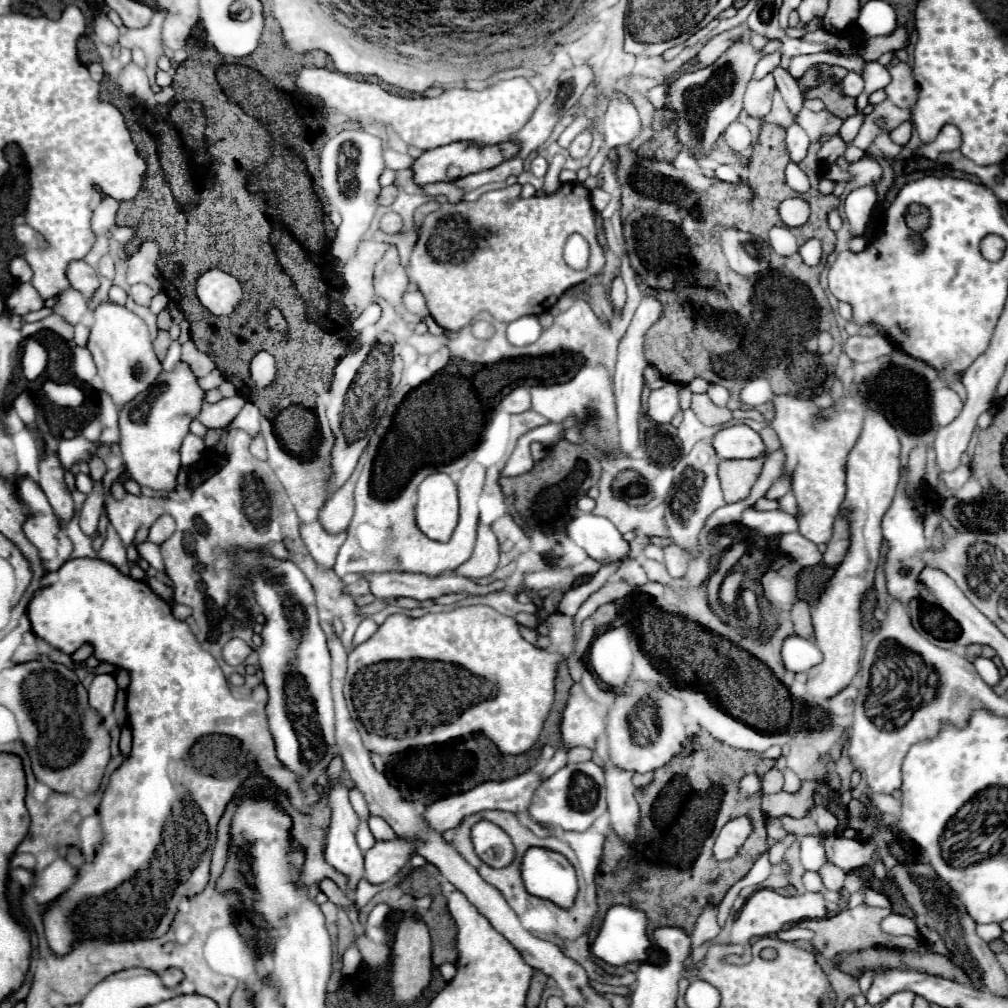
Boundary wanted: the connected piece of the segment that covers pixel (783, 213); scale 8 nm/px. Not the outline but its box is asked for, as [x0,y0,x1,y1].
[778,199,810,227]

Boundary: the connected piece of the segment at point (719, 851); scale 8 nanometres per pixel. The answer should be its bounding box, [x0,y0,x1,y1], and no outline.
[714,815,752,861]

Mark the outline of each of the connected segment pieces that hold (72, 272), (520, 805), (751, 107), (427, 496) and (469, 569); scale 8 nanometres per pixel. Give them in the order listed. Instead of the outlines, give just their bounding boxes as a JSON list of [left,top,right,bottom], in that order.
[[66,261,100,299],[422,771,542,833],[744,75,776,119],[417,471,460,541],[454,537,500,579]]

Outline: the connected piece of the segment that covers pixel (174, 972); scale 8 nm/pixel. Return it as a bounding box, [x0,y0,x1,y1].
[162,969,184,989]

